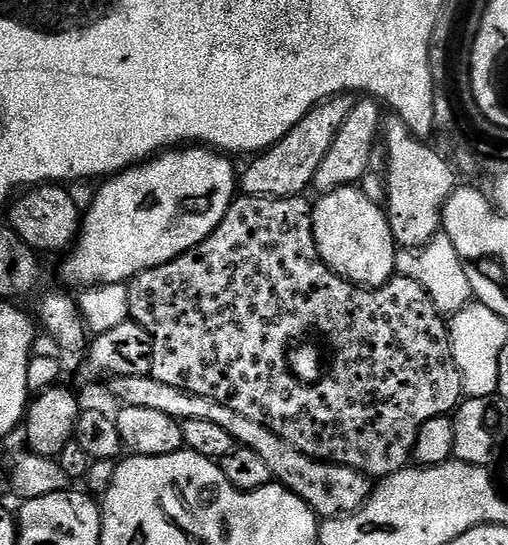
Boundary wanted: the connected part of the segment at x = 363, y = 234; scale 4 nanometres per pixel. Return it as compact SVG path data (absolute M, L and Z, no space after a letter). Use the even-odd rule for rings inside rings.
M357 184L345 185L333 189L331 193L321 194L312 205L314 219L314 238L320 251L320 259L333 273L348 279L354 285L365 285L367 289L376 289L389 281L396 273L396 242L392 235L390 218L381 204L378 205Z

